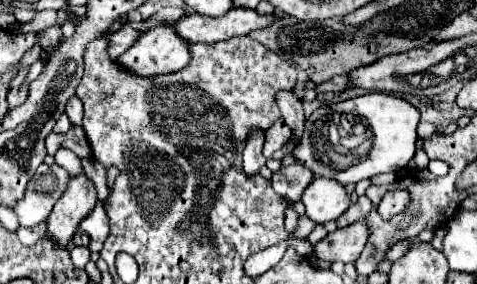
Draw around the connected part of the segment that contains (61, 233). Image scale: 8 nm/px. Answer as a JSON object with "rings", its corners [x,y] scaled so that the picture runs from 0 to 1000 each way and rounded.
{"rings":[[[178,616],[145,623],[136,687],[115,715],[103,771],[99,771],[99,835],[128,870],[149,877],[153,827],[170,785],[170,771],[199,729],[203,680],[195,637]]]}

